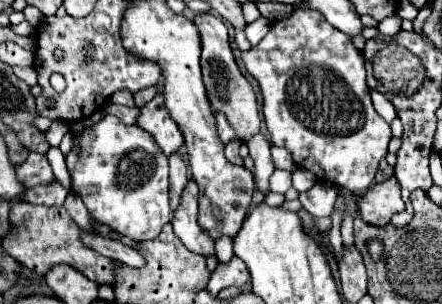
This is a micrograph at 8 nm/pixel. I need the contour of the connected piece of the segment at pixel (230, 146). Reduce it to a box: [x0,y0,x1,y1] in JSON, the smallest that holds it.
[225,139,243,165]

